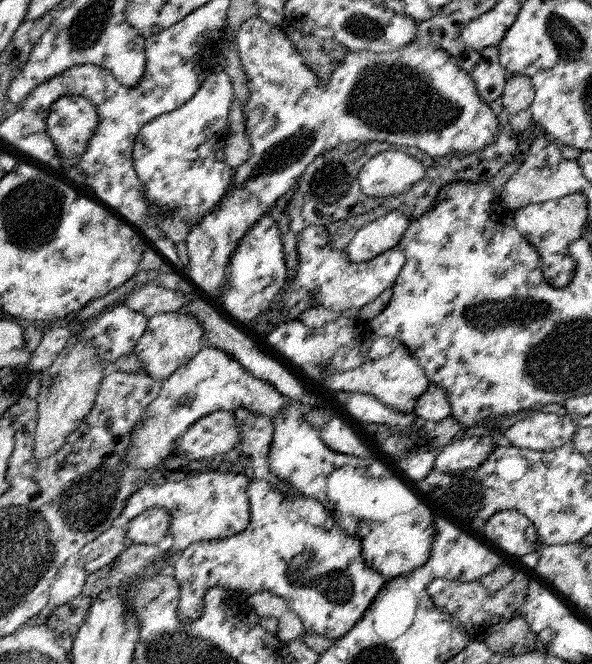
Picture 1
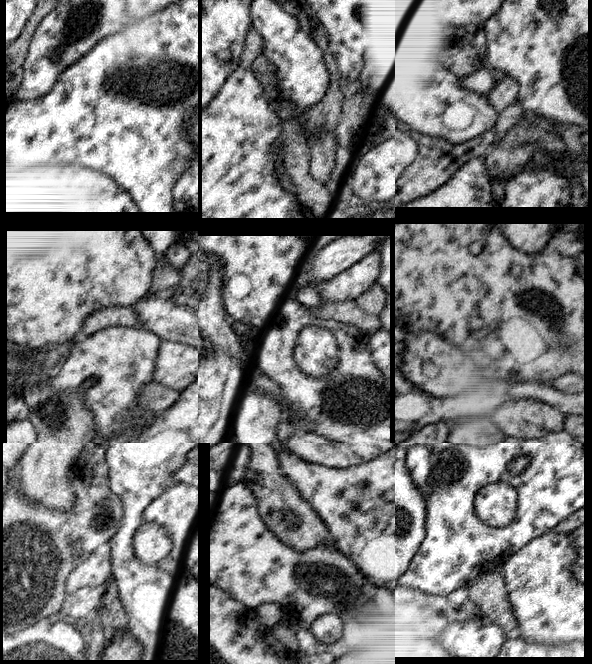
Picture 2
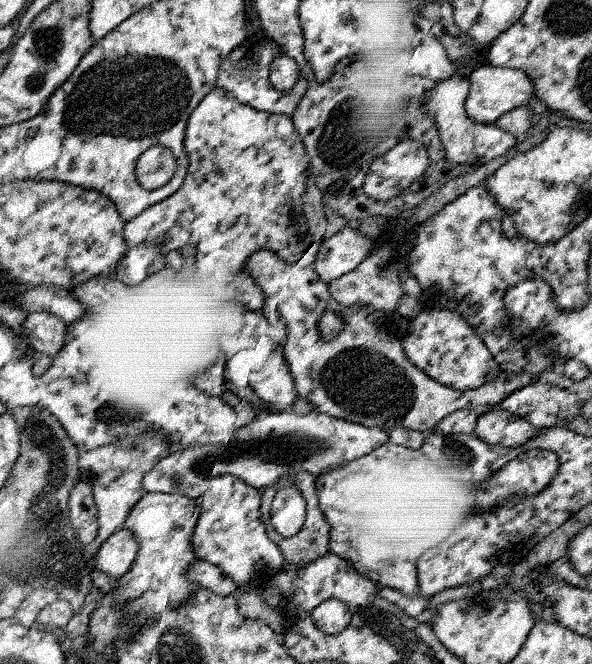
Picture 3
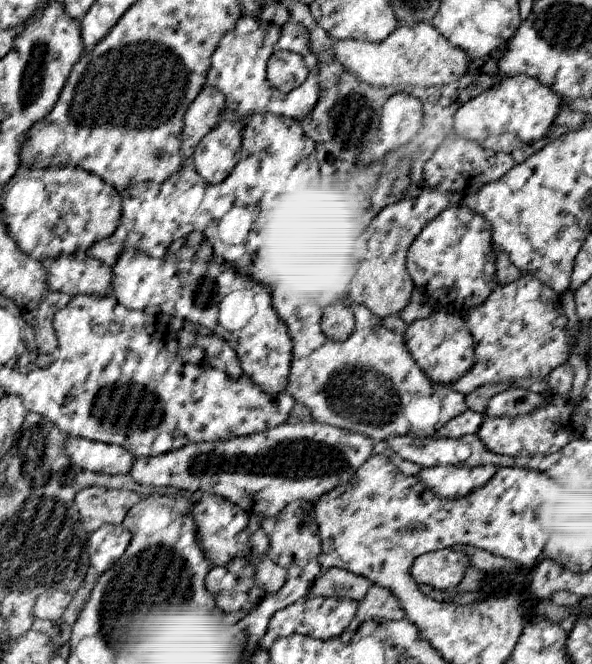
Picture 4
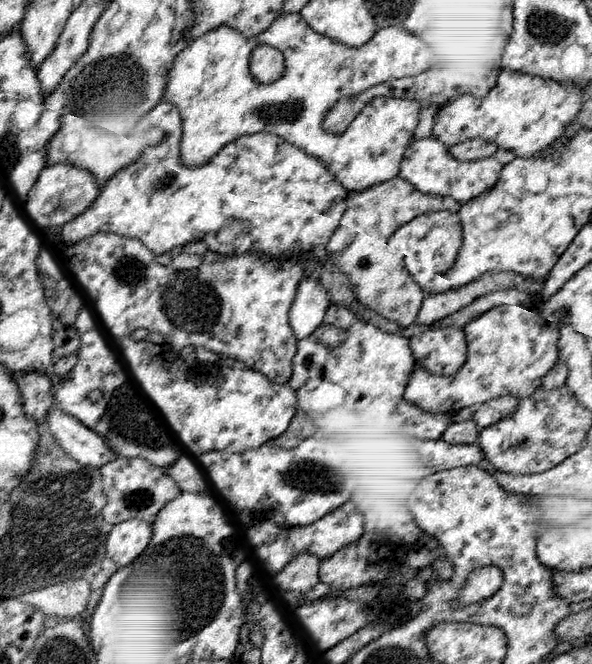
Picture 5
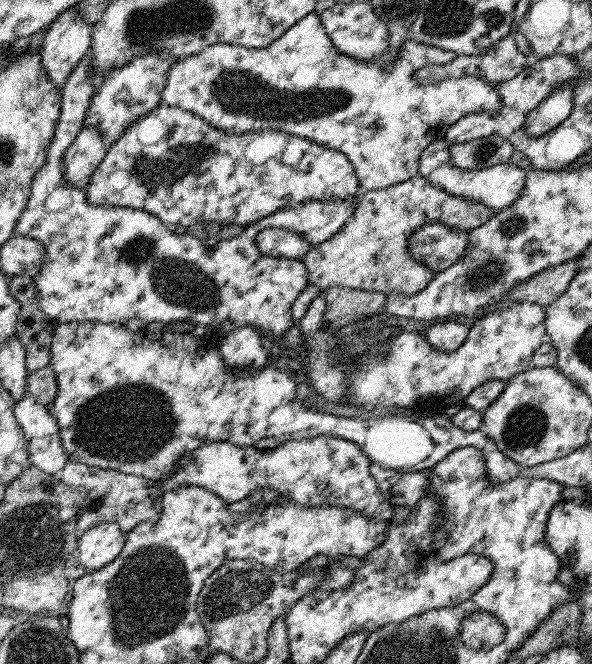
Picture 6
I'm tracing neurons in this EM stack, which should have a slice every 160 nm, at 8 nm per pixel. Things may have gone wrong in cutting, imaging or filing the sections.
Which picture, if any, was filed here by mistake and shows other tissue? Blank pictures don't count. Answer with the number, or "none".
none

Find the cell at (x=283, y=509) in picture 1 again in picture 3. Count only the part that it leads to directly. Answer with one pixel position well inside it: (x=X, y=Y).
(x=383, y=640)

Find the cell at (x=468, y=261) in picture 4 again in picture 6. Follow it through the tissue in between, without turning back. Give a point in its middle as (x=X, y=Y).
(x=439, y=246)

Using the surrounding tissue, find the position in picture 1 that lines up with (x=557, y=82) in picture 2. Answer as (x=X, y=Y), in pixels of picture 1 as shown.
(x=565, y=104)

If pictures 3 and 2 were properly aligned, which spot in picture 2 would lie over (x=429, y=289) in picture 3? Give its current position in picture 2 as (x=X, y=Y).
(x=408, y=296)

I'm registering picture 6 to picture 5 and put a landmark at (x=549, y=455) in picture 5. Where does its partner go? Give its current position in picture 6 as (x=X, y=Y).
(x=550, y=444)

